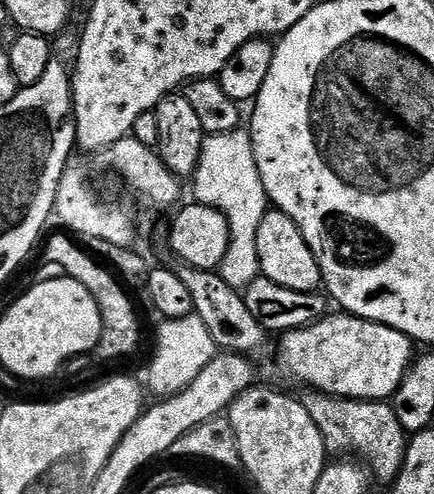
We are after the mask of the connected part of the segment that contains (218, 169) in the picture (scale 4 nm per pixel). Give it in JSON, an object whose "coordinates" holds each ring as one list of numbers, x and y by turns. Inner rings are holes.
{"coordinates":[[237,130,218,134,217,136,205,135,204,145,196,163,196,170,190,177,195,203,205,204,218,210,228,223,228,245,219,266,219,274,231,288,243,290,248,283,261,275,258,262,258,226,262,226,262,218,270,211,270,201,266,190,262,186,262,178,258,174,258,162,254,162,254,146,252,134,248,130]]}

